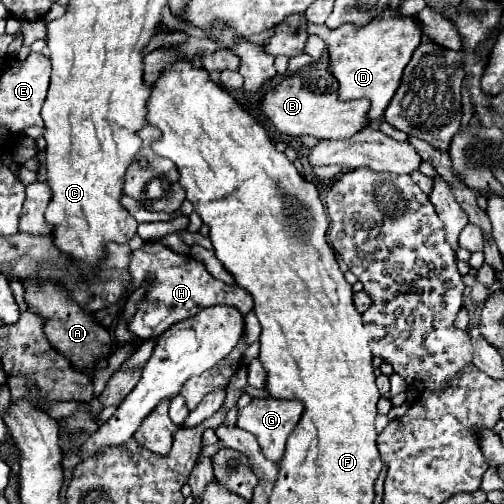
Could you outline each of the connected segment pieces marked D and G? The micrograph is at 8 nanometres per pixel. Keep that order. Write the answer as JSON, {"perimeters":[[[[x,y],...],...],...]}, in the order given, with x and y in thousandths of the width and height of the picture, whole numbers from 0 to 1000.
{"perimeters":[[[[766,16],[754,36],[738,40],[738,48],[726,48],[722,56],[683,48],[655,60],[645,48],[611,44],[609,50],[613,67],[631,67],[651,91],[655,135],[671,159],[671,198],[734,198],[734,218],[726,230],[734,242],[754,242],[762,214],[774,206],[794,171],[802,131],[833,87],[837,60],[825,52],[817,32],[798,36],[790,24],[774,24],[774,16]]],[[[500,790],[500,798],[472,817],[468,845],[508,865],[520,901],[552,917],[563,905],[571,861],[591,841],[603,806],[591,794],[548,794],[548,790]]]]}

